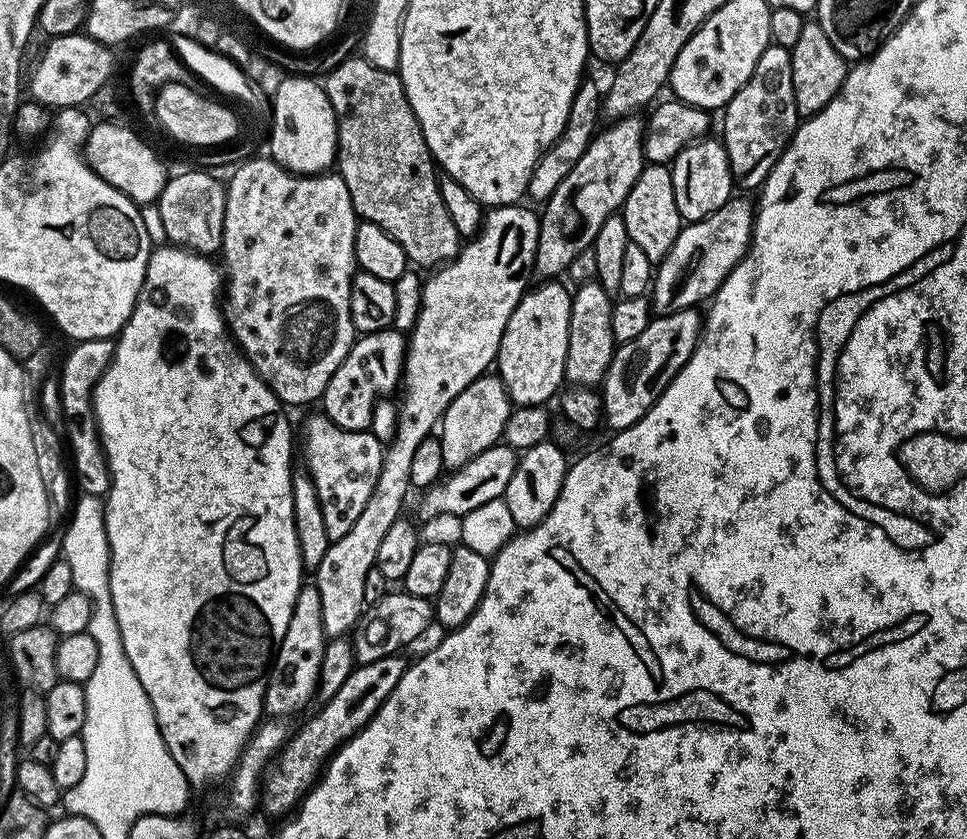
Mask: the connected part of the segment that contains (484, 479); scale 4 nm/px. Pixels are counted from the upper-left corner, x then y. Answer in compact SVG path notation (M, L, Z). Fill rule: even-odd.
M503 442L482 450L466 466L449 471L439 482L430 488L423 489L420 500L420 516L424 520L432 520L435 516L456 516L463 518L483 506L486 502L503 497L506 486L510 486L510 478L516 469L517 449Z

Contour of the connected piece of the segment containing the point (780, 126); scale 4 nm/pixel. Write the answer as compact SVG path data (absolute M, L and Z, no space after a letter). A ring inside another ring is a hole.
M769 43L768 48L762 50L762 58L758 58L758 66L754 66L754 74L750 74L746 86L742 86L742 90L738 90L738 94L734 94L734 98L730 98L730 102L724 105L722 115L724 115L722 143L730 158L732 183L737 189L759 189L766 182L770 170L774 170L778 158L788 149L792 135L798 127L791 51L777 44Z

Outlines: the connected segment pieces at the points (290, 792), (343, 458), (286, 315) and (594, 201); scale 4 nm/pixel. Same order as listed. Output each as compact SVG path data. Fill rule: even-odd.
M400 654L383 656L378 658L378 662L357 664L350 678L342 682L342 690L338 690L334 698L323 701L316 716L310 717L297 732L295 729L289 735L283 750L277 754L264 774L259 802L262 812L264 808L266 815L284 818L299 805L304 795L320 779L320 773L328 763L328 757L339 750L361 728L367 726L370 718L374 718L374 714L382 706L382 702L390 698L394 686L398 686L402 674L409 665L409 661L403 660L402 657Z
M317 414L317 416L310 417L304 424L304 464L303 467L312 477L314 486L318 490L322 518L326 522L329 541L342 538L342 534L346 534L346 530L354 526L358 514L362 514L366 502L370 502L370 494L374 494L374 482L378 482L378 474L384 465L382 441L374 438L368 430L362 432L342 430L342 426L330 422L328 416Z
M265 158L265 160L245 159L236 170L237 172L229 180L226 180L224 194L226 214L224 215L224 229L220 243L220 252L222 257L224 256L222 272L226 277L226 296L228 292L228 304L226 300L222 311L229 333L235 340L236 347L252 363L252 369L266 381L272 393L280 399L281 404L285 406L312 404L315 400L317 403L323 397L330 378L334 378L334 370L338 370L338 366L342 366L346 354L354 343L354 329L350 318L350 290L352 289L352 278L358 271L356 251L354 250L358 217L352 205L350 190L346 190L346 182L338 174L297 176L296 173L289 172L288 169L283 168L281 164L277 164L271 158Z
M633 114L603 127L587 147L586 153L572 167L541 213L538 250L532 267L540 280L555 279L582 252L591 247L606 218L615 215L624 205L634 182L646 166L644 158L645 121Z

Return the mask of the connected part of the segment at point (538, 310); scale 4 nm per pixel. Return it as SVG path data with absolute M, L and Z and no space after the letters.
M540 282L536 284L537 288L529 287L518 302L514 314L510 314L510 322L506 322L494 368L513 405L547 405L548 399L552 395L553 399L565 383L572 292L558 283Z

